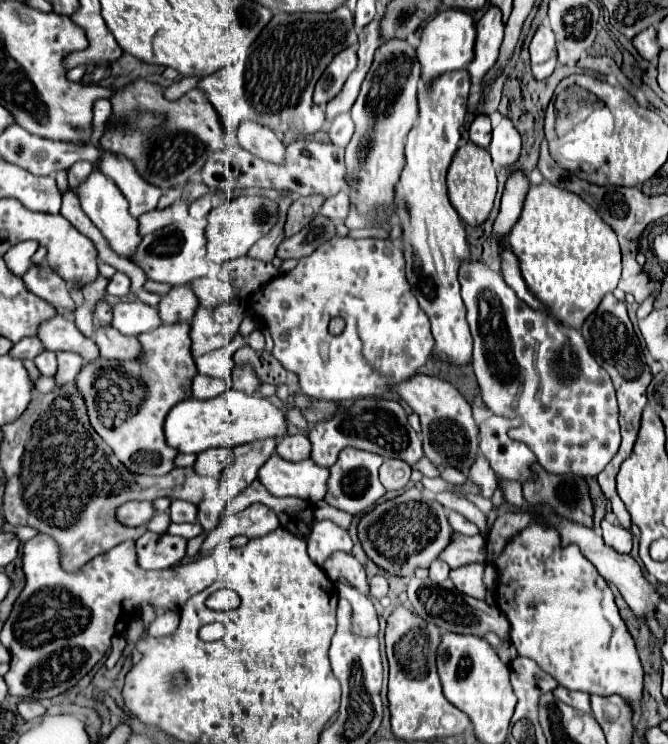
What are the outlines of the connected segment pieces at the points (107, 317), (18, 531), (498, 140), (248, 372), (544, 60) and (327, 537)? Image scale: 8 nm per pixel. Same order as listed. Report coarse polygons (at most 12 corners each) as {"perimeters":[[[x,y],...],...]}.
{"perimeters":[[[100,299],[94,307],[96,327],[112,323],[112,305]],[[4,523],[2,531],[14,533],[22,543],[35,537],[32,527]],[[510,119],[494,127],[488,151],[502,167],[514,165],[522,151]],[[234,365],[232,387],[246,395],[260,393],[254,367]],[[540,25],[530,43],[536,79],[552,75],[557,64],[556,38]],[[334,521],[314,523],[308,555],[316,565],[350,553],[350,535]]]}

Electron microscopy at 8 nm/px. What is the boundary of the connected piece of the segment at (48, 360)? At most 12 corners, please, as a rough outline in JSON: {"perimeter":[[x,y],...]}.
{"perimeter":[[44,351],[34,359],[42,375],[54,377],[58,371],[56,353]]}

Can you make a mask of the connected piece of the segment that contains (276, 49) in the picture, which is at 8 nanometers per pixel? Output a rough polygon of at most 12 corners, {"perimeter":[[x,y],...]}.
{"perimeter":[[276,13],[198,87],[228,135],[242,119],[316,133],[312,89],[356,31],[332,13]]}

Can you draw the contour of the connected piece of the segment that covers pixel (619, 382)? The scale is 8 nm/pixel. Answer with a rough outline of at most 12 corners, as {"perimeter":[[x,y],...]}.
{"perimeter":[[608,293],[582,337],[616,389],[622,445],[598,475],[620,525],[616,473],[634,447],[652,379],[626,305]]}

